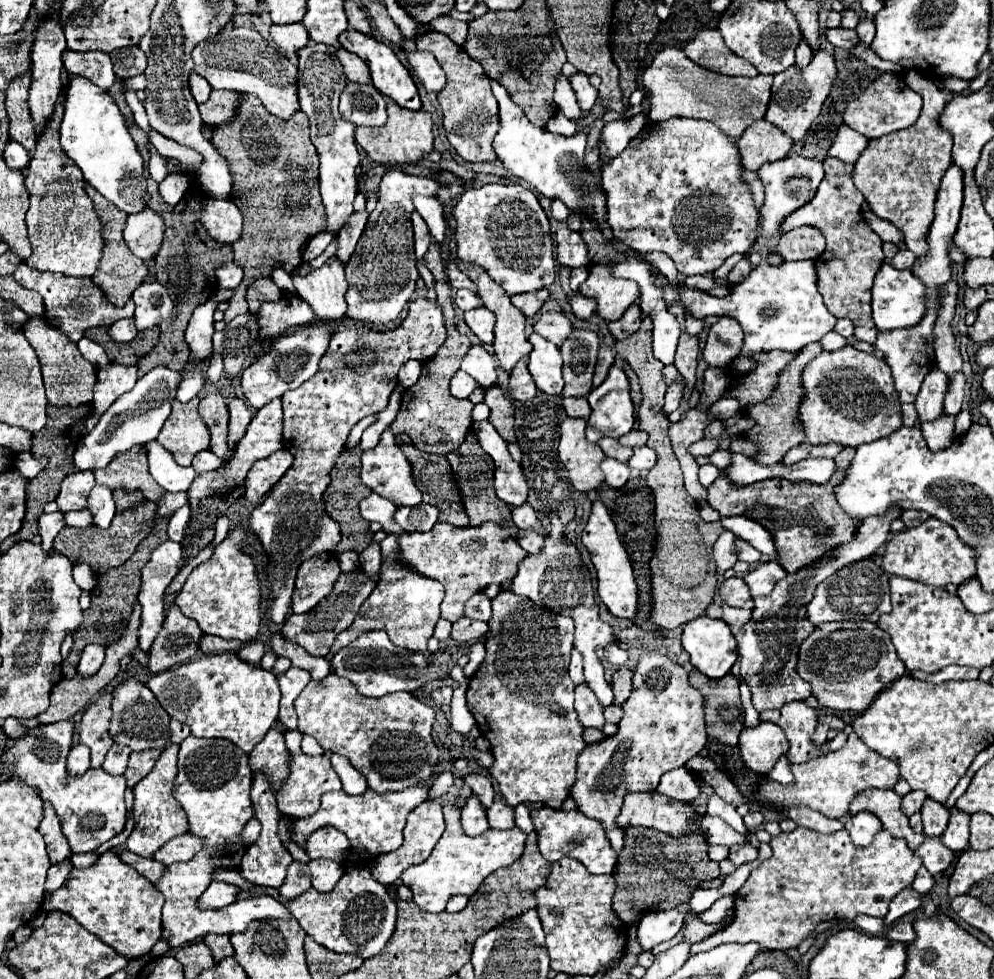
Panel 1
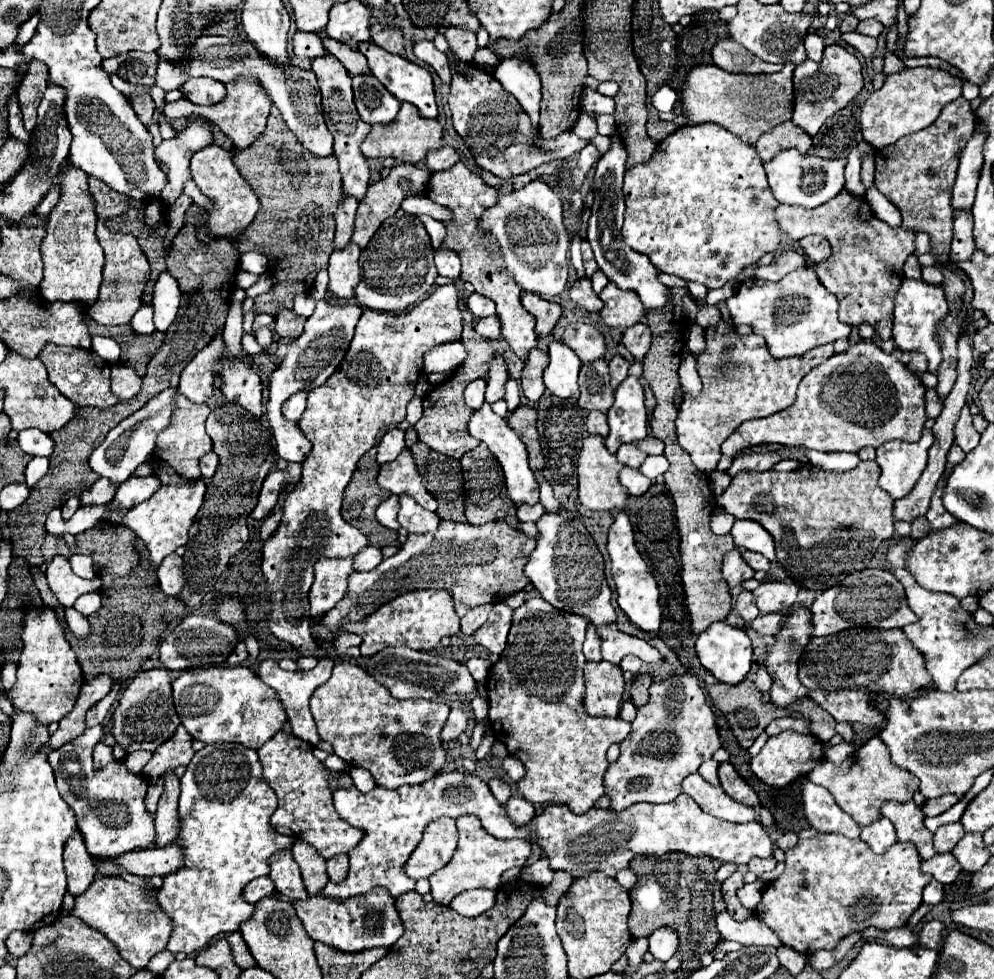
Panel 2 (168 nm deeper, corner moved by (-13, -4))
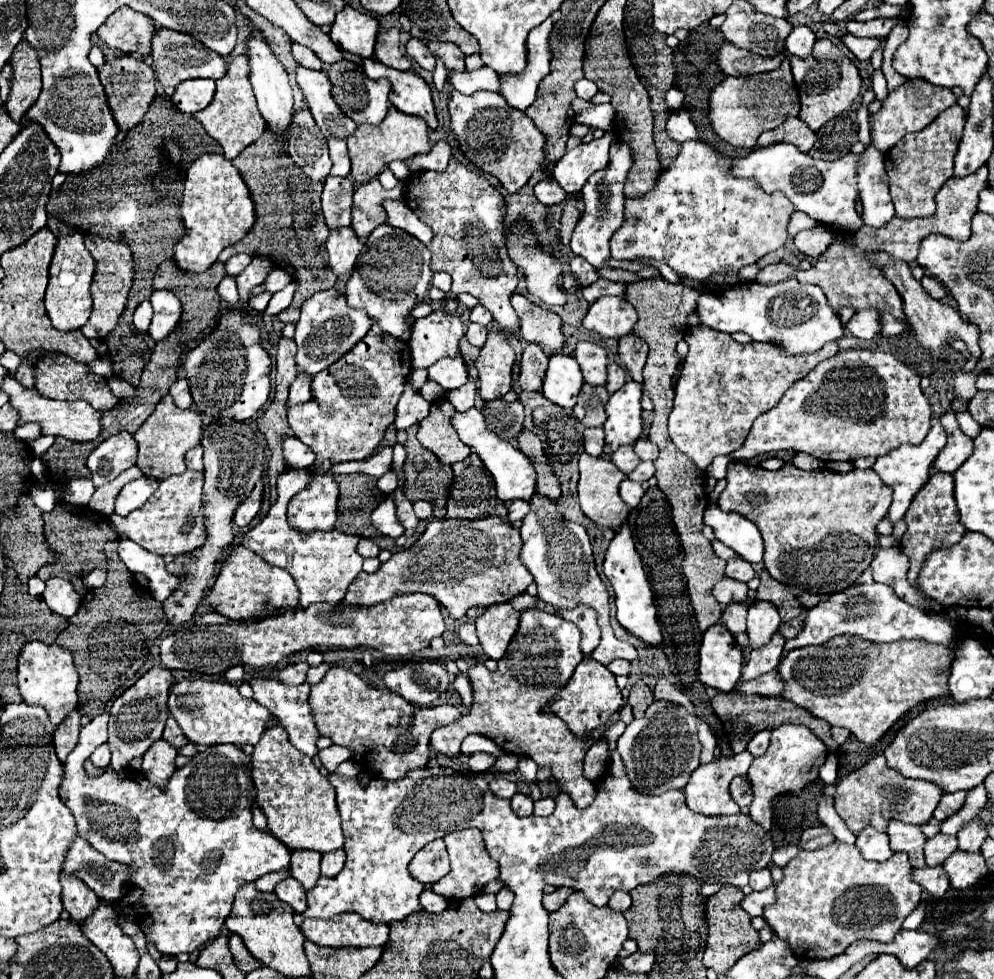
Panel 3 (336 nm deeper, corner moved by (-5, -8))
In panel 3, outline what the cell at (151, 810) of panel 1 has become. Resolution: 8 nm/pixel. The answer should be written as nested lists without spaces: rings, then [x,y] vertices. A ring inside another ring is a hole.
[[[156,741],[148,753],[144,753],[142,757],[142,773],[146,775],[146,779],[152,785],[158,785],[160,789],[166,789],[172,773],[176,771],[174,767],[174,757],[176,757],[176,749],[172,749],[172,745],[168,745],[166,741]]]

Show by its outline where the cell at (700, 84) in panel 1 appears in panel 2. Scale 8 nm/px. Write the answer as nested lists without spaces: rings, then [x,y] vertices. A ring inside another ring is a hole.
[[[716,65],[694,67],[682,87],[682,107],[690,123],[716,123],[736,137],[754,145],[758,137],[776,125],[792,119],[794,65],[784,65],[782,71],[772,75],[742,75],[728,73]]]

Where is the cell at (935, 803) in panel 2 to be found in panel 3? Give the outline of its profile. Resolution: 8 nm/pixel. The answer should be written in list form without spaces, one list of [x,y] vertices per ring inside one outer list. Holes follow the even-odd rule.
[[[956,791],[956,793],[946,793],[942,799],[940,799],[940,805],[934,809],[934,819],[942,821],[944,817],[956,813],[962,805],[964,805],[964,797],[966,797],[966,791]]]

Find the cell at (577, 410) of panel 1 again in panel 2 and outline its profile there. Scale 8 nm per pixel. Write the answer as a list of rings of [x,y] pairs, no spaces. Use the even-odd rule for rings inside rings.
[[[590,411],[588,419],[586,419],[586,427],[590,435],[600,435],[606,437],[608,435],[608,423],[606,423],[606,415],[600,411]]]

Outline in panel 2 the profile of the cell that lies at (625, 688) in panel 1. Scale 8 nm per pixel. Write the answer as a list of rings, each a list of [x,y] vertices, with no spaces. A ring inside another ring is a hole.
[[[648,673],[634,677],[634,683],[630,687],[630,695],[632,695],[632,703],[636,707],[642,707],[648,703],[648,687],[650,685],[652,685],[652,677]]]

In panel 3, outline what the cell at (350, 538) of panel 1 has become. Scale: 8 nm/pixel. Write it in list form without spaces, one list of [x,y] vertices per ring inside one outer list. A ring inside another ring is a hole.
[[[352,473],[336,475],[336,481],[340,487],[336,531],[360,537],[378,535],[370,523],[370,513],[386,499],[386,495],[376,487],[378,479],[364,473]]]

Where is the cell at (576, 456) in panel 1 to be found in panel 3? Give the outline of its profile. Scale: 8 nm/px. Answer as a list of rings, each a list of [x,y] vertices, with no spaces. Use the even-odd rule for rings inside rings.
[[[582,453],[578,459],[580,479],[578,479],[578,499],[582,513],[592,519],[596,525],[604,525],[610,529],[620,529],[624,519],[628,517],[630,507],[624,505],[624,501],[618,495],[618,485],[626,477],[610,459],[604,457],[592,457],[588,453]]]

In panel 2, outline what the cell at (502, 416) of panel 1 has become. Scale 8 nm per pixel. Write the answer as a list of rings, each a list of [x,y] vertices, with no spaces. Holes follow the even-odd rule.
[[[518,407],[510,417],[508,417],[510,427],[520,435],[520,439],[526,443],[528,455],[530,455],[530,467],[534,471],[544,469],[544,457],[540,449],[540,437],[536,431],[536,411],[532,407]]]

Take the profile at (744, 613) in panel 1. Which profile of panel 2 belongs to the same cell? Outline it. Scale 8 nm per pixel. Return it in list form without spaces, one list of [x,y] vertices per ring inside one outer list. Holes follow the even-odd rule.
[[[770,613],[770,615],[760,615],[756,617],[750,625],[754,631],[758,631],[760,635],[776,635],[780,631],[784,623],[784,615],[780,613]]]

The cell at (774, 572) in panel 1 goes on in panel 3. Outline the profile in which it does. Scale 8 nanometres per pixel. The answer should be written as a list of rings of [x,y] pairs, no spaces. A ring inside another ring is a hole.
[[[754,601],[748,607],[748,639],[750,649],[756,649],[760,645],[766,645],[770,637],[776,633],[780,625],[780,615],[774,603],[770,601]]]

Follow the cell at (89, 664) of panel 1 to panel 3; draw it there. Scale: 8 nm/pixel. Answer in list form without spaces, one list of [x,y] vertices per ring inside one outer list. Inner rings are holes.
[[[74,709],[68,713],[68,717],[58,725],[56,733],[54,733],[54,747],[56,747],[56,755],[60,761],[64,761],[68,757],[68,753],[76,747],[78,743],[78,735],[80,735],[80,709]]]

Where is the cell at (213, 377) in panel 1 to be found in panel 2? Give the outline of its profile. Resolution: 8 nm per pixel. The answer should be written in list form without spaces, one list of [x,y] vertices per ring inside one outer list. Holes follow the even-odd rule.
[[[234,287],[232,297],[230,297],[230,309],[226,315],[226,325],[224,325],[224,343],[226,343],[226,351],[230,357],[238,357],[242,353],[242,321],[244,321],[244,311],[242,311],[242,303],[246,299],[246,291],[240,287]]]

